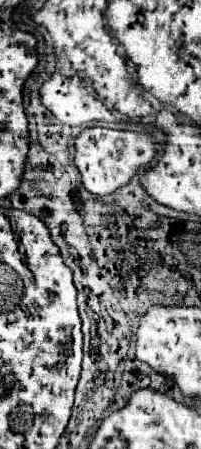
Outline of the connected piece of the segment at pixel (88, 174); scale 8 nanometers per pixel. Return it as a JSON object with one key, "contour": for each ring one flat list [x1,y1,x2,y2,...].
{"contour":[[86,128,76,138,76,156,74,164,82,174,82,184,88,192,96,196,106,196,122,186,126,186,140,168,148,166,156,156,156,140,142,132,132,130,112,130,112,128]]}

